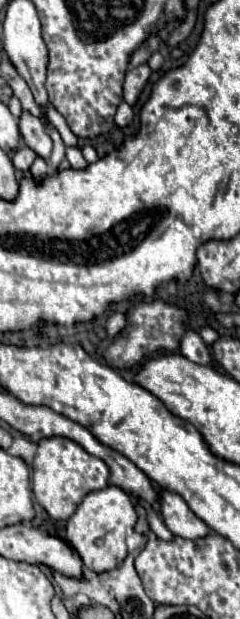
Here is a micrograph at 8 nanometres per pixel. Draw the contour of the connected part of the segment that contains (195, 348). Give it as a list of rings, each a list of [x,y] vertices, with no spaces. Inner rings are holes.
[[[188,331],[184,335],[182,345],[180,345],[180,353],[186,355],[186,359],[196,361],[200,365],[212,365],[212,351],[196,331]]]

